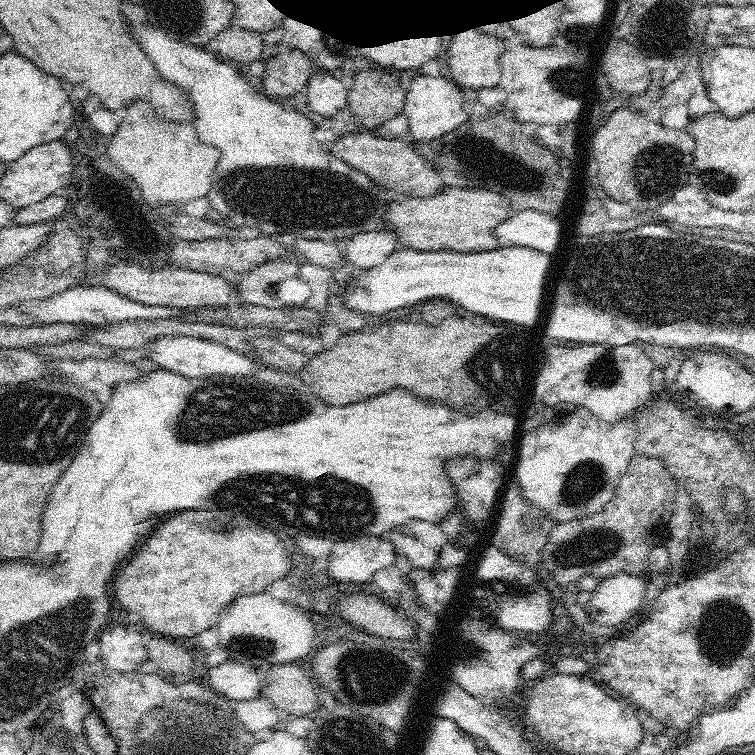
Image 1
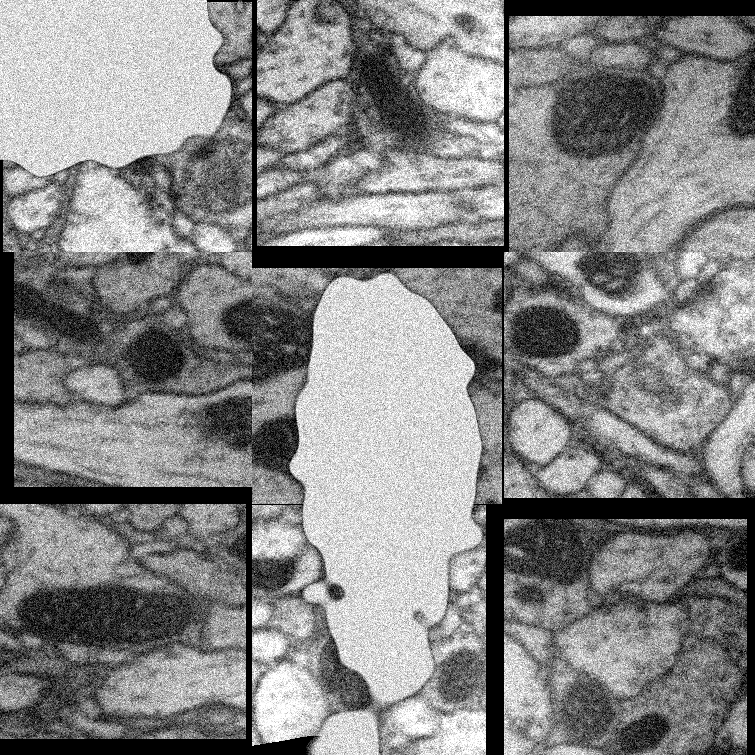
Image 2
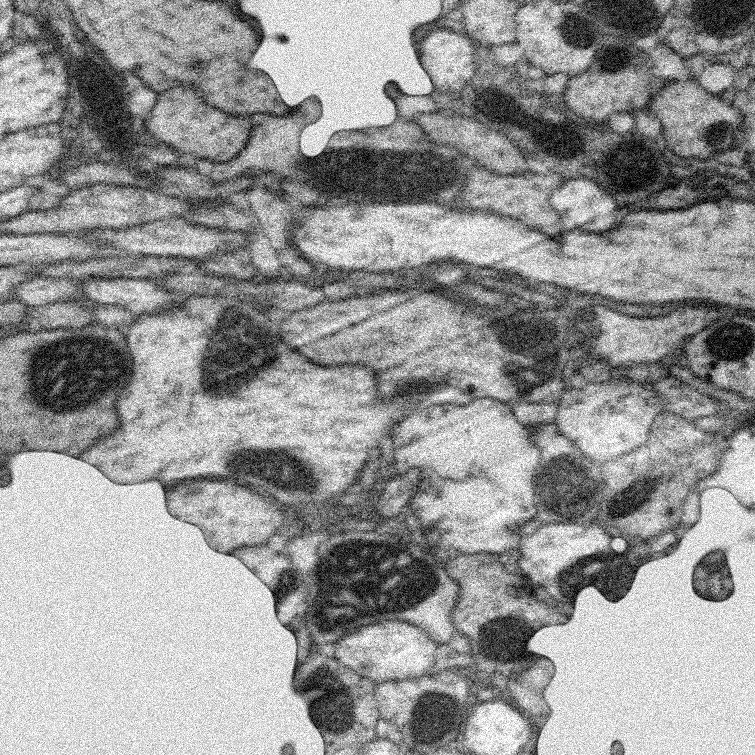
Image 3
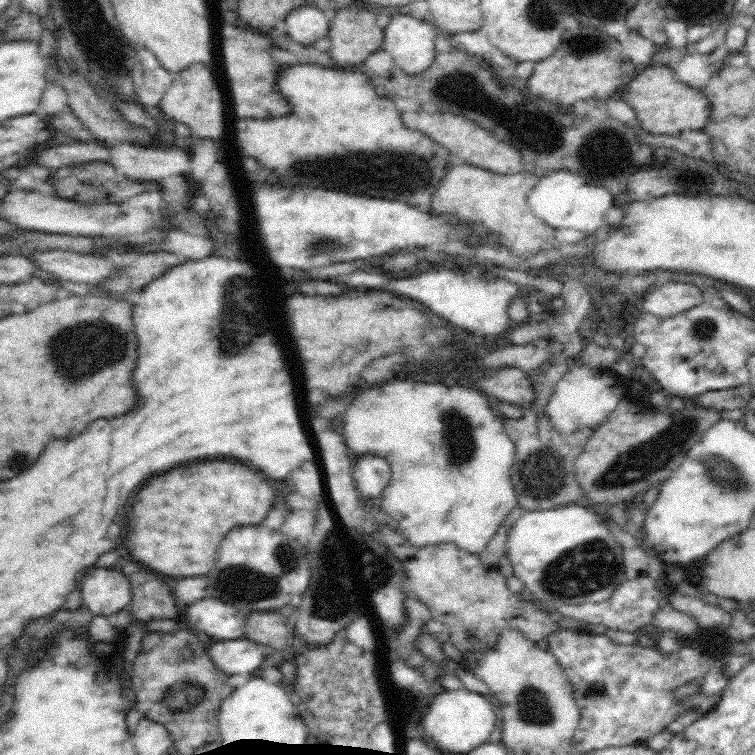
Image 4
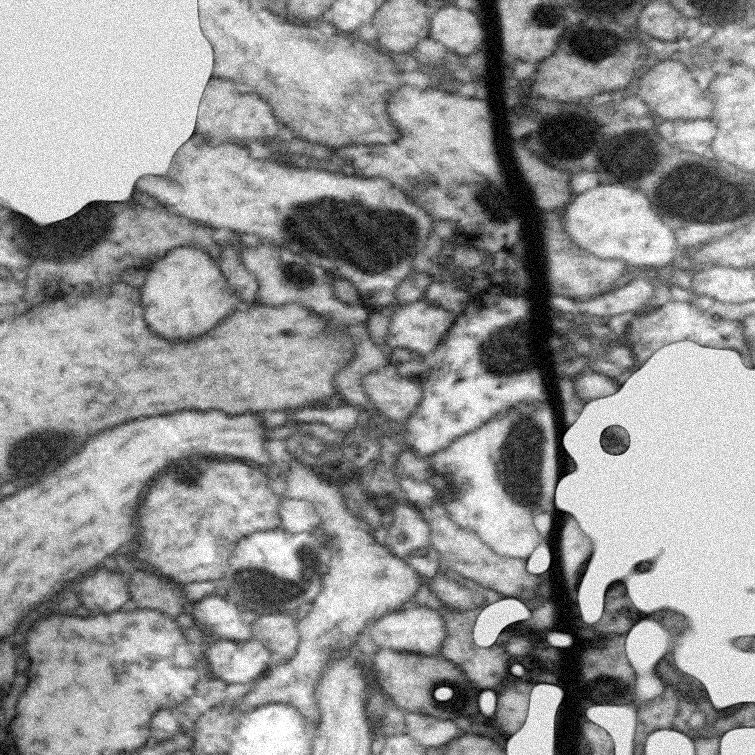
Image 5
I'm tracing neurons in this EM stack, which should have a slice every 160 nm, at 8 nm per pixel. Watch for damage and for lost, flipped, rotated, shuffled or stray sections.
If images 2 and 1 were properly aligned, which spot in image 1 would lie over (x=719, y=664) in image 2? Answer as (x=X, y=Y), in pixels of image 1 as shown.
(x=666, y=470)

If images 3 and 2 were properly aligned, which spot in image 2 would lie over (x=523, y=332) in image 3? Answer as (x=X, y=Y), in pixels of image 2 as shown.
(x=540, y=549)

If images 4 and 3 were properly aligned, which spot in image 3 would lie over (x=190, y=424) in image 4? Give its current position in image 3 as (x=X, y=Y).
(x=189, y=440)

